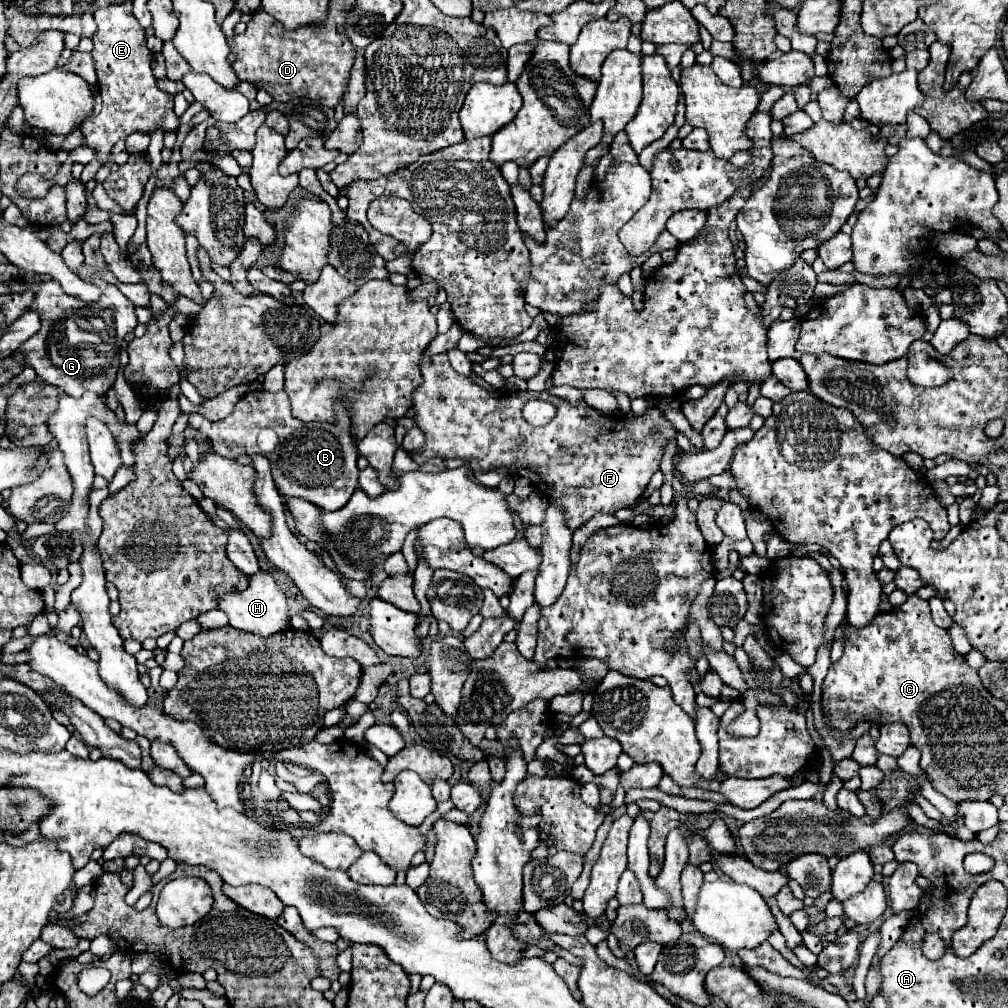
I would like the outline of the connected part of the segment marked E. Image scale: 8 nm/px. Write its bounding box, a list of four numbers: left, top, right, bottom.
[80,2,178,164]

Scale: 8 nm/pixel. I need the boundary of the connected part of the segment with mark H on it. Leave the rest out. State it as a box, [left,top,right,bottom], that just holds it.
[218,572,290,636]

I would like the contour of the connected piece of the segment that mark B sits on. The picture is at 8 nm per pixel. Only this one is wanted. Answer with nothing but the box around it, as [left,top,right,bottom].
[190,392,358,510]

